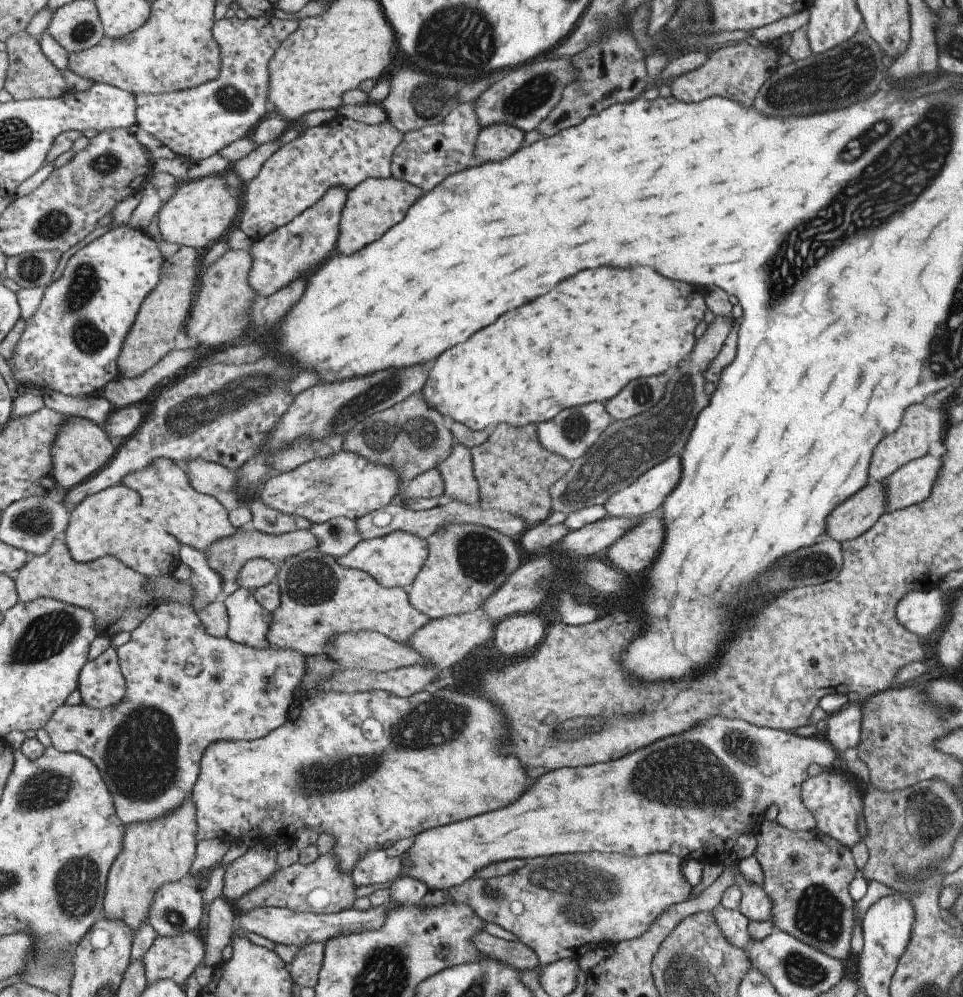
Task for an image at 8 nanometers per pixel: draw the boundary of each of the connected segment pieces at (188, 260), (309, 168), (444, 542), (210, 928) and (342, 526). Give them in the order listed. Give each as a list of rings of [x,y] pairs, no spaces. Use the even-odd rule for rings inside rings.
[[[180,245],[177,252],[164,260],[157,286],[154,286],[141,301],[135,318],[122,340],[116,358],[118,376],[128,379],[138,377],[173,349],[175,336],[179,328],[185,326],[197,289],[195,286],[195,252],[194,248]]]
[[[341,115],[335,116],[325,124],[307,127],[295,139],[271,154],[260,166],[258,173],[243,186],[243,200],[239,207],[241,212],[237,222],[239,230],[253,242],[258,241],[315,204],[328,188],[340,186],[349,190],[368,178],[389,178],[392,154],[402,141],[402,136],[402,132],[387,121],[378,125],[368,125]]]
[[[445,523],[424,541],[428,550],[425,562],[405,590],[408,603],[429,619],[476,612],[483,600],[490,597],[504,583],[506,576],[519,566],[519,552],[512,538],[481,525]]]
[[[222,894],[210,902],[207,912],[207,928],[202,933],[204,939],[202,964],[215,967],[223,962],[220,954],[223,947],[227,946],[235,928],[235,914]]]
[[[339,517],[324,523],[312,523],[307,529],[318,540],[316,547],[334,558],[347,554],[360,541],[354,520]]]

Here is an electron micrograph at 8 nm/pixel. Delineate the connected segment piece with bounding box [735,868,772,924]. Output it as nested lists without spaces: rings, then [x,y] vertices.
[[[736,870],[736,884],[739,887],[741,898],[738,911],[748,921],[769,921],[772,924],[771,903],[762,887],[747,883],[743,875]]]

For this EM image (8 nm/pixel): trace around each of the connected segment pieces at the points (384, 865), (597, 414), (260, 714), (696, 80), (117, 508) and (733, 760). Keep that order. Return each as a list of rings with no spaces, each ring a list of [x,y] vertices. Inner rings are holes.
[[[377,848],[375,851],[365,853],[354,864],[351,872],[352,883],[355,888],[367,886],[367,884],[383,884],[383,882],[393,881],[399,872],[400,858],[387,858],[383,849]]]
[[[592,402],[561,409],[551,420],[535,425],[536,435],[543,448],[565,457],[570,462],[582,457],[585,451],[595,442],[595,439],[603,432],[611,422],[608,412],[605,412],[603,403]]]
[[[161,603],[155,604],[152,611],[130,632],[130,638],[123,645],[115,649],[118,665],[124,677],[124,693],[118,703],[105,708],[89,708],[86,704],[67,705],[63,703],[57,707],[47,719],[43,729],[47,732],[51,747],[59,752],[74,752],[88,758],[100,772],[108,793],[113,801],[115,816],[121,824],[148,821],[164,815],[166,812],[180,807],[181,801],[192,792],[200,767],[203,751],[211,744],[219,741],[250,741],[268,735],[274,728],[281,726],[288,717],[290,706],[294,703],[292,691],[299,684],[306,671],[306,656],[293,649],[267,647],[256,649],[244,644],[234,643],[229,638],[214,637],[205,632],[197,616],[197,611],[191,604]]]
[[[745,41],[719,48],[708,54],[706,61],[699,68],[669,81],[670,96],[681,102],[701,102],[709,96],[719,96],[735,100],[739,102],[739,106],[751,106],[761,84],[777,68],[776,58],[780,54],[779,44],[773,45],[772,42],[759,48],[753,48]]]
[[[117,484],[85,496],[68,512],[63,542],[68,553],[78,563],[111,555],[142,577],[171,575],[179,566],[180,543],[163,529],[153,528],[139,512],[140,496],[123,484]]]
[[[714,716],[707,717],[695,723],[692,727],[678,732],[674,735],[657,739],[651,744],[646,744],[635,752],[621,756],[620,759],[612,760],[606,763],[595,763],[584,767],[561,767],[553,769],[535,778],[533,784],[529,788],[525,788],[525,792],[509,806],[503,806],[501,810],[493,810],[493,812],[485,812],[481,816],[473,816],[455,824],[447,824],[441,828],[433,828],[415,835],[413,845],[405,853],[408,853],[411,859],[411,869],[407,872],[407,877],[417,877],[421,879],[428,890],[442,889],[457,886],[467,879],[474,878],[474,872],[499,861],[507,859],[524,859],[528,860],[533,857],[551,856],[567,853],[584,853],[587,851],[597,851],[600,853],[617,853],[622,855],[631,855],[632,857],[644,857],[655,853],[671,853],[682,861],[698,860],[701,863],[715,862],[717,860],[727,860],[733,854],[732,848],[736,840],[741,835],[756,836],[763,814],[769,806],[777,806],[777,823],[786,829],[792,831],[806,831],[815,828],[814,818],[810,816],[807,809],[803,806],[800,797],[801,783],[808,777],[807,766],[809,764],[819,764],[823,768],[829,768],[832,762],[837,758],[836,752],[828,743],[828,740],[821,738],[800,737],[790,731],[782,731],[769,727],[753,726],[751,723],[741,719],[728,719]]]

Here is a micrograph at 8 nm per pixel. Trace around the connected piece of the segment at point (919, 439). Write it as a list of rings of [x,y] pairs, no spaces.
[[[913,404],[905,408],[899,428],[893,434],[885,436],[873,450],[868,468],[869,480],[877,483],[883,482],[904,464],[926,455],[929,444],[940,438],[941,426],[943,426],[943,416],[937,408],[929,408],[925,404]]]

